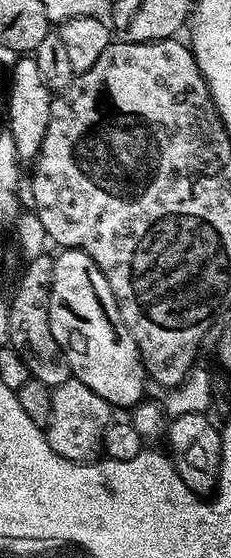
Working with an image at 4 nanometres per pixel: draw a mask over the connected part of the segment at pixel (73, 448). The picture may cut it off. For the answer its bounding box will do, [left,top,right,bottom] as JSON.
[45,377,113,462]

